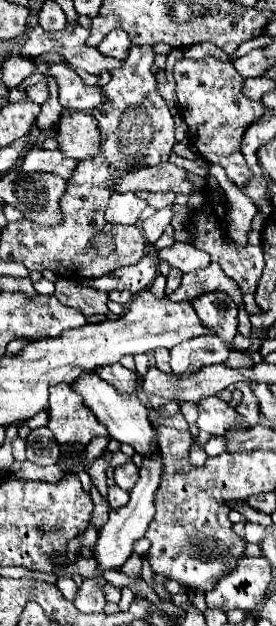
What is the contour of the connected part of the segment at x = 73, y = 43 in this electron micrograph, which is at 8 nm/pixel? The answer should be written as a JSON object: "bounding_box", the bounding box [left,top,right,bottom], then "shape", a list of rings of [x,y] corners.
{"bounding_box":[21,24,121,74],"shape":[[[41,24],[33,26],[27,42],[21,46],[21,54],[27,58],[37,58],[41,54],[57,52],[69,66],[83,68],[89,74],[101,74],[103,70],[115,70],[121,66],[119,60],[99,54],[97,48],[85,46],[89,30],[83,26],[71,26],[73,30],[47,32]]]}

